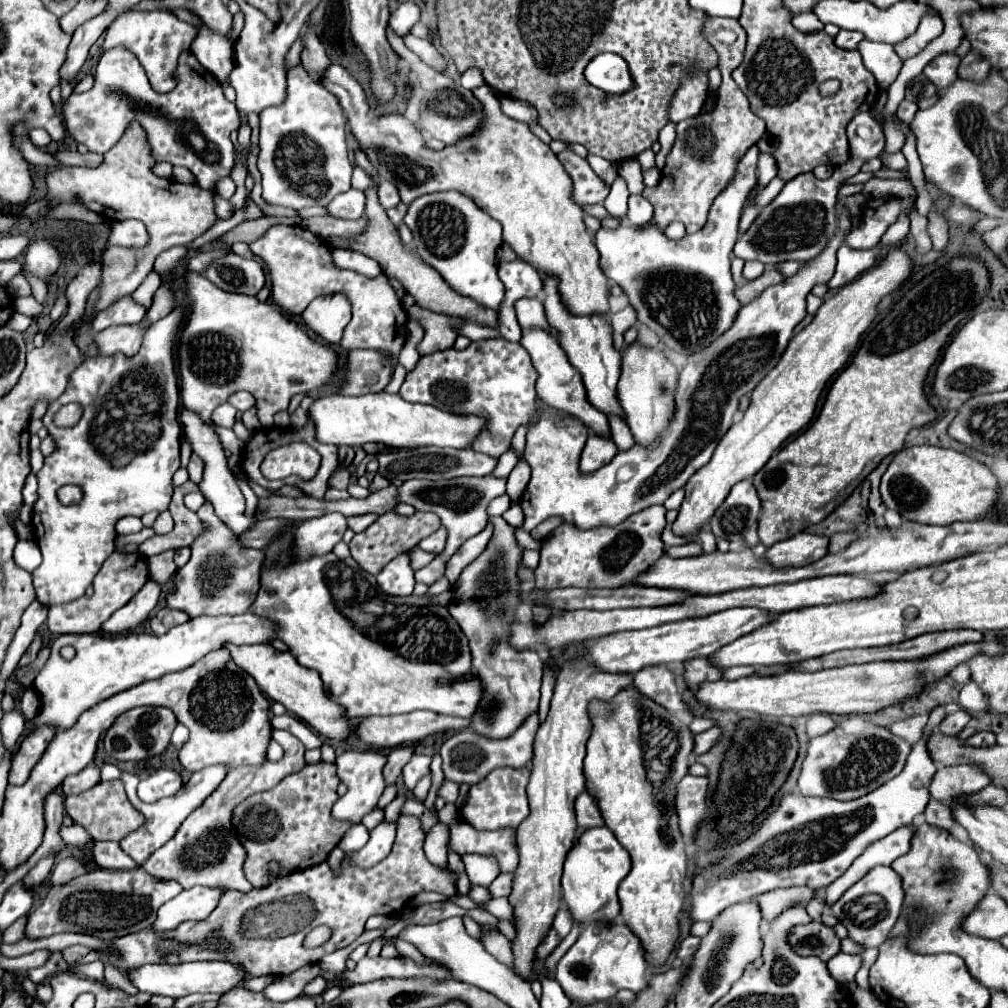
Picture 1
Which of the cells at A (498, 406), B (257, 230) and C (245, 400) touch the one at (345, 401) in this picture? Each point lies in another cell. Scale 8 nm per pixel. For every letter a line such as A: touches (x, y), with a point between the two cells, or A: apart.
A: touches (450, 411)
B: apart
C: apart

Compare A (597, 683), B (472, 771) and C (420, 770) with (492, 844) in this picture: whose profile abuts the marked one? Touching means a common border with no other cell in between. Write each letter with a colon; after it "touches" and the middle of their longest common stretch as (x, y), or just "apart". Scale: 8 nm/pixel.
A: touches (517, 850)
B: apart
C: apart

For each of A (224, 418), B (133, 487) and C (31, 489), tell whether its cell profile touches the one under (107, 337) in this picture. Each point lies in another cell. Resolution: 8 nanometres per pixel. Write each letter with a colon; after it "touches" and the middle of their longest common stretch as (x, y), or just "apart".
A: apart
B: touches (122, 352)
C: apart

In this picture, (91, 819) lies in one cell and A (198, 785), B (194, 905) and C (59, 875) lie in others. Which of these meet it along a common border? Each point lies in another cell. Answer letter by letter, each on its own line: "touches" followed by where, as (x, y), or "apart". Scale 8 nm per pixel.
A: touches (134, 807)
B: apart
C: apart

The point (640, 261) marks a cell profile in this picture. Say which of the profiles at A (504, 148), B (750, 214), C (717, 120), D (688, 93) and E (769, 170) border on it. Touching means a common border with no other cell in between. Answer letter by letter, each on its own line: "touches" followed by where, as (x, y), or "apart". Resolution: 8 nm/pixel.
A: touches (598, 261)
B: touches (739, 219)
C: touches (722, 190)
D: apart
E: touches (756, 170)

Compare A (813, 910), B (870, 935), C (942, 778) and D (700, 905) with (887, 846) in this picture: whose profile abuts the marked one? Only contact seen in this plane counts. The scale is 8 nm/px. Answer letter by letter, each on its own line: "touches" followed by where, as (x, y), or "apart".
A: touches (824, 899)
B: touches (859, 880)
C: apart
D: touches (864, 850)

